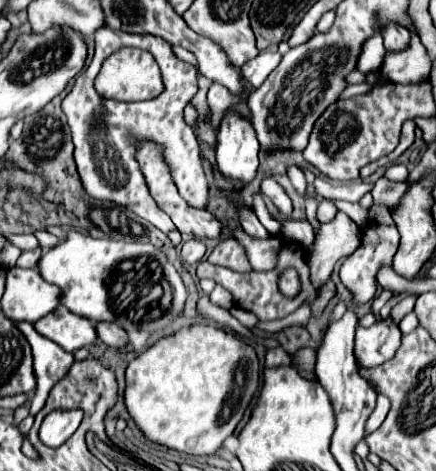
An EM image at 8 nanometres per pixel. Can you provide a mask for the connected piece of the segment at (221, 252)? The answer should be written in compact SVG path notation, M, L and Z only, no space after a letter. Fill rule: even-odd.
M222 239L210 253L208 257L210 263L214 265L222 265L222 267L228 267L232 271L240 271L240 273L246 273L246 271L252 271L250 263L248 263L248 257L242 249L240 243L236 243L234 239Z

